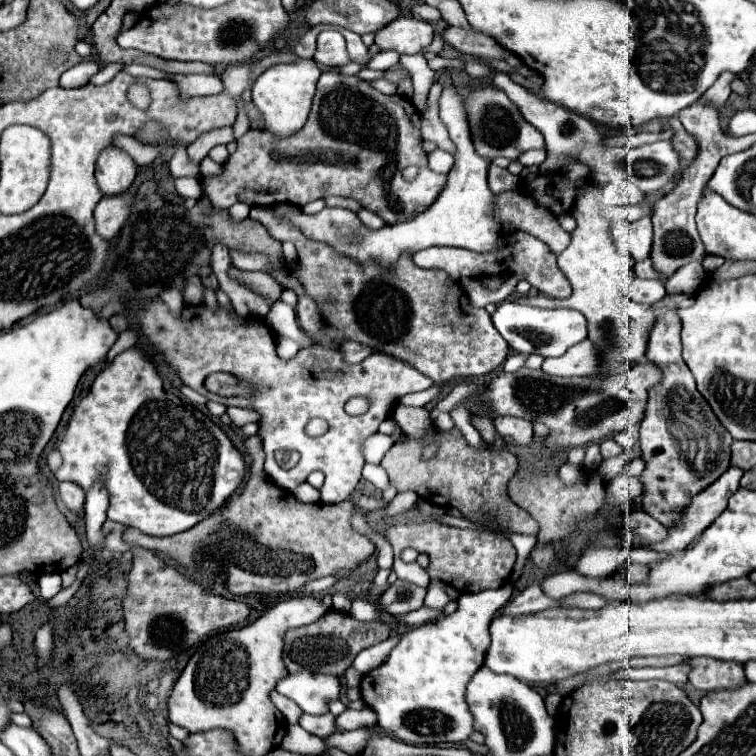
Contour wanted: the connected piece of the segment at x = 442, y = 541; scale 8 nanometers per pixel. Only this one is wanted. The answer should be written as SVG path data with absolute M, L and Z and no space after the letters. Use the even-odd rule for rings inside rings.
M436 522L426 524L398 524L382 532L392 548L416 548L430 556L430 578L438 578L458 592L480 592L488 588L500 588L512 572L516 562L516 550L506 536L480 532L480 530L462 530L454 526L436 526Z

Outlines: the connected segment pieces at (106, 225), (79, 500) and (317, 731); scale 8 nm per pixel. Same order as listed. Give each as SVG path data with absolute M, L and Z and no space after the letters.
M122 192L122 194L114 194L114 196L104 196L96 210L94 210L94 218L96 218L96 232L106 238L112 240L118 230L124 226L128 214L130 214L130 204L132 204L132 194L130 192Z
M62 482L62 484L58 486L58 490L60 490L60 496L62 496L62 502L66 504L66 508L68 508L70 512L74 512L74 514L82 512L86 494L84 494L84 490L82 490L80 486L76 486L76 484L72 484L72 482Z
M328 712L324 716L310 716L310 714L302 714L300 722L298 722L306 732L314 734L314 736L320 736L320 738L326 738L328 734L336 732L334 730L334 716Z

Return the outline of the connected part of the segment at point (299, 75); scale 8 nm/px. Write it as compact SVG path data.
M299 59L297 62L274 64L256 78L252 88L252 104L262 114L262 122L258 126L260 130L266 130L278 138L286 138L304 126L316 90L316 80L322 74L320 70L311 68L315 68L313 59Z

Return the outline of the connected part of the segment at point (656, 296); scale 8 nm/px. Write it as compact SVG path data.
M634 276L630 282L630 298L634 302L646 302L646 304L656 304L662 300L666 294L666 288L660 280L656 278L638 278Z

